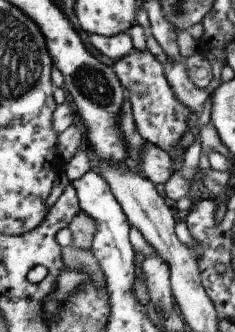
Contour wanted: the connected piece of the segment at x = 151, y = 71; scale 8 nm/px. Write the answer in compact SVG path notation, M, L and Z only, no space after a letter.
M137 49L137 50L134 50L133 52L131 52L131 54L124 56L122 59L115 61L113 63L113 67L114 67L114 71L117 73L117 76L119 77L119 80L123 83L123 86L127 90L127 96L129 97L129 100L131 101L131 104L133 107L133 112L134 112L133 116L136 118L136 125L138 126L139 132L143 135L143 138L146 138L148 140L149 144L154 143L158 147L162 147L163 150L166 150L174 158L175 162L179 162L178 163L178 166L179 166L180 161L181 161L181 156L185 152L185 149L183 149L181 146L180 140L182 139L184 132L187 129L191 129L189 127L189 124L187 124L187 120L189 120L189 116L191 116L192 112L190 111L190 108L185 103L180 101L178 99L178 97L175 96L174 88L171 86L171 84L169 84L169 81L166 78L165 66L163 64L161 64L161 62L159 62L159 60L157 60L157 58L155 58L155 56L153 56L153 54L151 54L151 52L149 52L149 50Z

